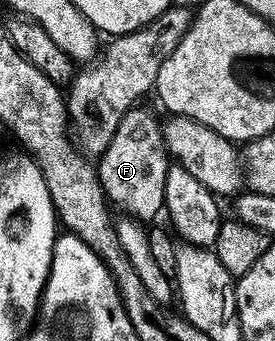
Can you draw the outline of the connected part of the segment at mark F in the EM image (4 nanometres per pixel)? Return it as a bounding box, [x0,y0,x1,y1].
[97,106,169,222]

